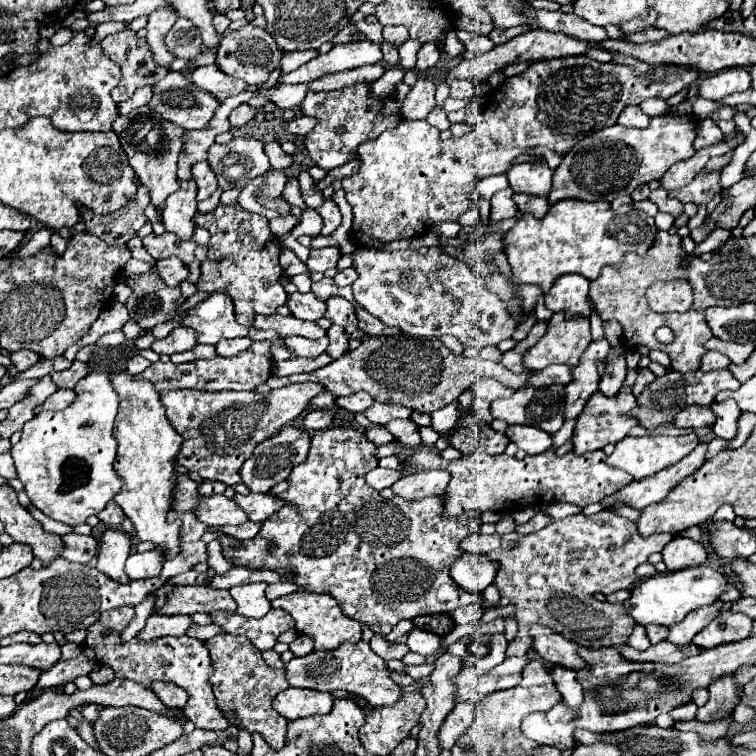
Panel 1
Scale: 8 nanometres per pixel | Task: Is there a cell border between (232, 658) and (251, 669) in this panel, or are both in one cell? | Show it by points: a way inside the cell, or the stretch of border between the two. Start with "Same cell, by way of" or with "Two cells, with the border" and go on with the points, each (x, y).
Same cell, by way of (238, 670)

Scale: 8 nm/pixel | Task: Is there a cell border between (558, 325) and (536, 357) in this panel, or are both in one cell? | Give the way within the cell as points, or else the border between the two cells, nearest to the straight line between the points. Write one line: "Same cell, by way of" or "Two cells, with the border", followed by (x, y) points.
Same cell, by way of (544, 341)

